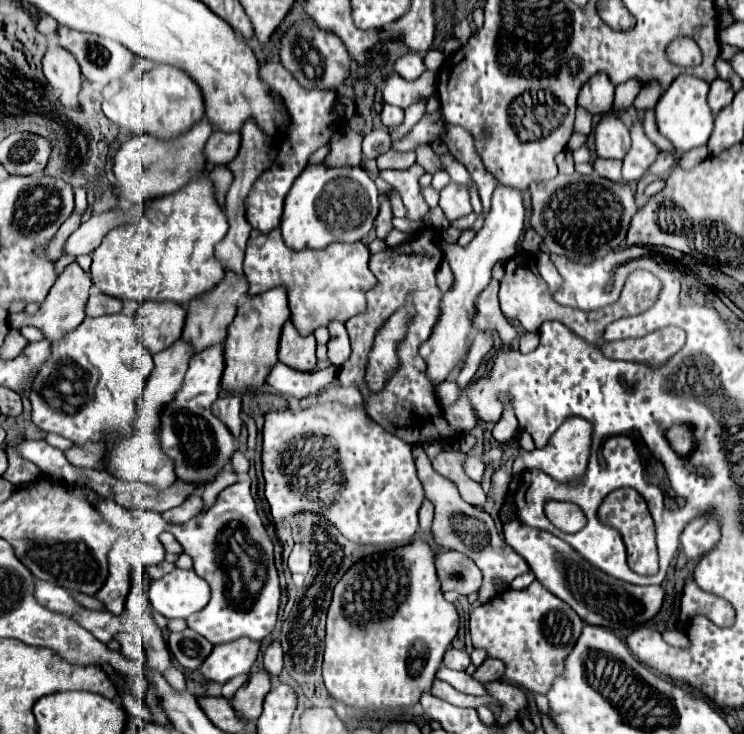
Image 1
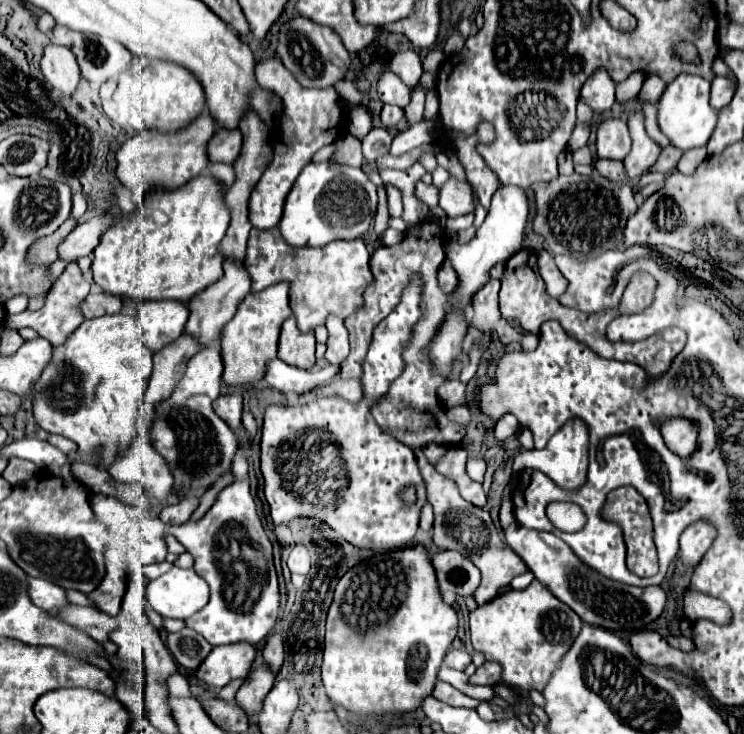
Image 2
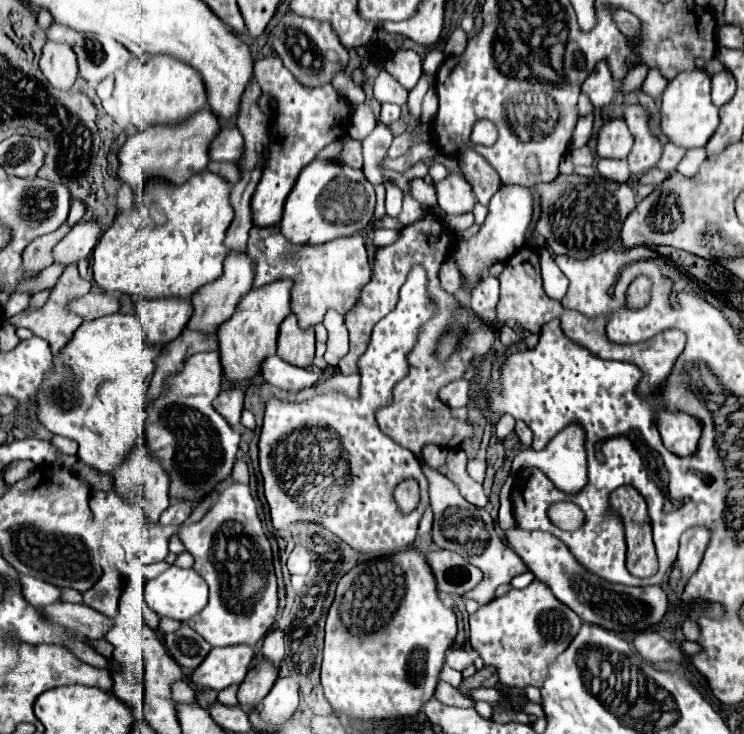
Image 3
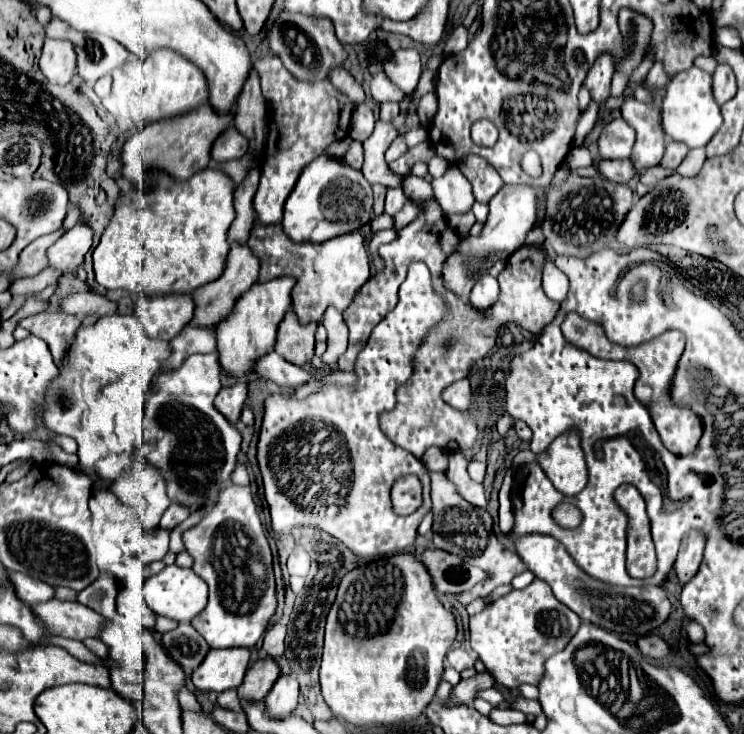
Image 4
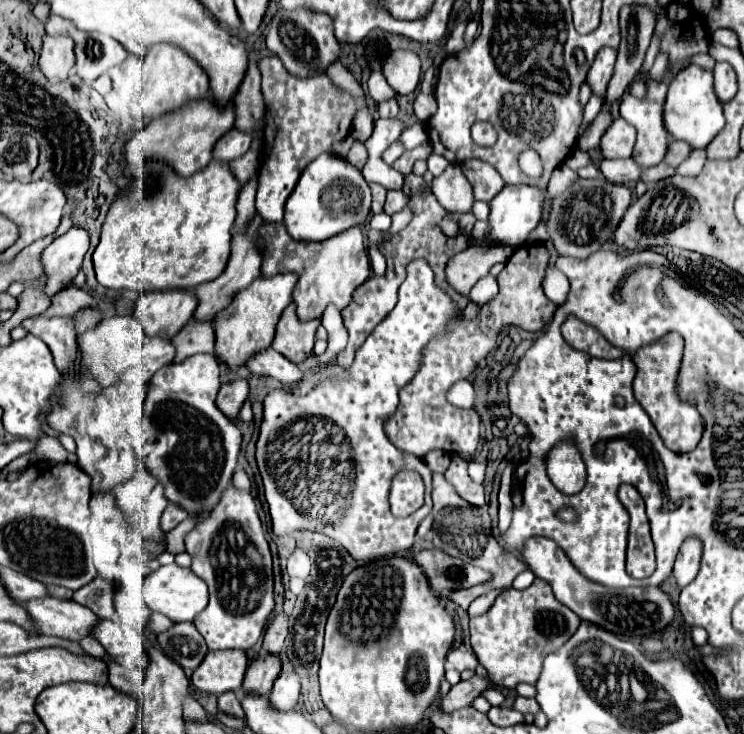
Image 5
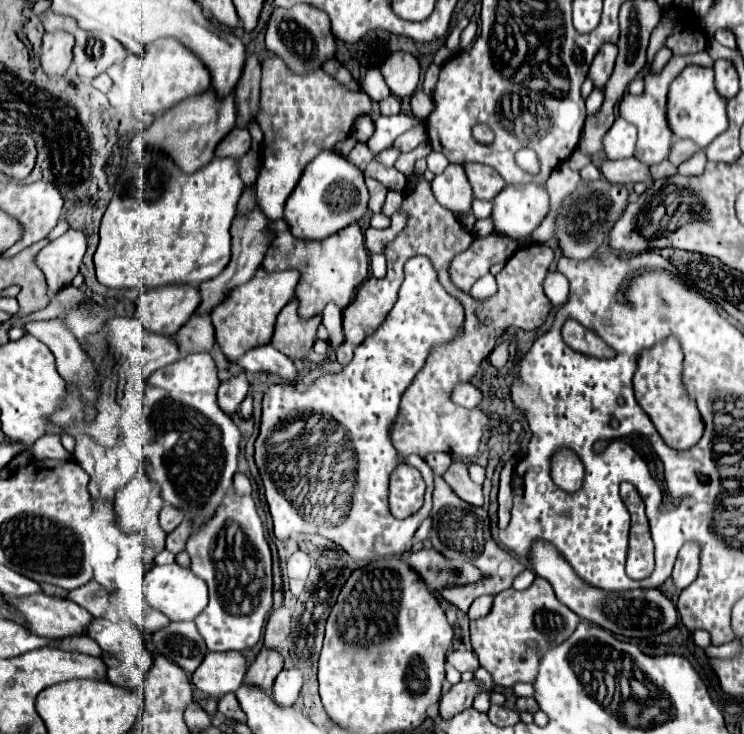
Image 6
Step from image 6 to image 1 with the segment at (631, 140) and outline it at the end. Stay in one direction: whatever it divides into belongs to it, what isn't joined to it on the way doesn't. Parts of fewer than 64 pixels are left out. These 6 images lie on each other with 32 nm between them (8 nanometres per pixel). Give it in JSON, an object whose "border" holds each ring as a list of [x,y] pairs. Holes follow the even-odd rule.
{"border":[[[608,114],[598,122],[598,126],[594,128],[594,138],[596,154],[600,158],[622,160],[630,148],[630,130],[614,114]]]}

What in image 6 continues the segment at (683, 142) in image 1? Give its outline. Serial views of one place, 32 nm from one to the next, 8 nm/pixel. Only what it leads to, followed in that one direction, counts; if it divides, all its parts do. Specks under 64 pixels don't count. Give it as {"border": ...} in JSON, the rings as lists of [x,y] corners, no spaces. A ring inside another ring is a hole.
{"border":[[[688,66],[670,84],[668,92],[668,126],[676,138],[692,140],[696,146],[706,148],[724,128],[728,128],[726,100],[714,88],[714,70],[702,66]]]}

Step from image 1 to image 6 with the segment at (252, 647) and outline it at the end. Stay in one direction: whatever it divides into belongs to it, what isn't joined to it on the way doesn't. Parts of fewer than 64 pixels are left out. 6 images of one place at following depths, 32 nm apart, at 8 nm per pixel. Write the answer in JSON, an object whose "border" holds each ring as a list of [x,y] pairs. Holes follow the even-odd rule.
{"border":[[[208,652],[200,668],[192,674],[192,684],[208,696],[224,696],[236,692],[246,674],[246,658],[242,652]]]}

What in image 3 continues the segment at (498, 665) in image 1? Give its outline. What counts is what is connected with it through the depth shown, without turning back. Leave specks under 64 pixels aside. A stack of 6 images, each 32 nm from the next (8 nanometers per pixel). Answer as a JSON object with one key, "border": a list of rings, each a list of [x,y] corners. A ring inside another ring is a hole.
{"border":[[[484,666],[482,670],[476,670],[476,674],[474,674],[474,676],[470,676],[470,678],[466,678],[466,680],[464,680],[464,684],[462,684],[460,692],[462,692],[464,696],[468,696],[468,692],[466,692],[466,690],[470,690],[470,688],[496,686],[496,684],[498,684],[498,670],[496,670],[496,668],[492,668],[492,666]]]}

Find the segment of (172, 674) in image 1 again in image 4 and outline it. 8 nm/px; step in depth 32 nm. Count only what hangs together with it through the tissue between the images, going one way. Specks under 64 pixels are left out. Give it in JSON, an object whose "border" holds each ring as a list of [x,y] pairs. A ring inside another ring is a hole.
{"border":[[[182,686],[176,698],[178,698],[178,702],[182,704],[182,708],[186,708],[186,710],[200,710],[200,704],[196,702],[194,692],[192,692],[188,686]]]}

